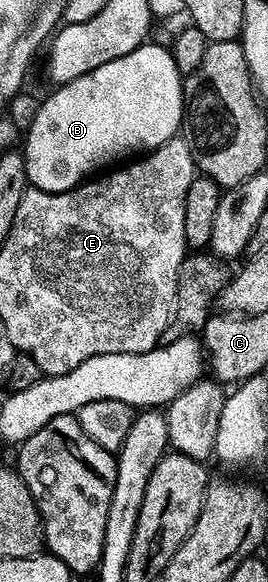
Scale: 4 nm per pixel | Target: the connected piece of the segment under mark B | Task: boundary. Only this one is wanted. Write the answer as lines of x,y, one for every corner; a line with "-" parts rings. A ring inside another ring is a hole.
148,41
141,44
137,49
133,49
131,53
127,53
123,57
117,57
116,60
103,63
100,68
93,69
92,72
87,72
83,76
77,76
75,80
69,81
54,88
55,92
48,97
47,100
40,102
35,110
35,116
32,117
32,121
25,130
25,136
27,140
21,143
21,150
23,153
23,160
25,161
25,169
27,170
27,182
31,187
36,187
42,191
48,191
49,193
61,193
62,191
68,191
74,187
79,186
88,177
94,176
100,169
106,168
108,165
114,164
116,161
122,160
123,154
126,151
139,151
135,153
146,153
148,151
154,151
156,147
159,147
165,141
176,138
177,132
175,131
185,119
185,112
183,110
183,80
184,76
180,74
172,52
165,46
158,47
154,41

